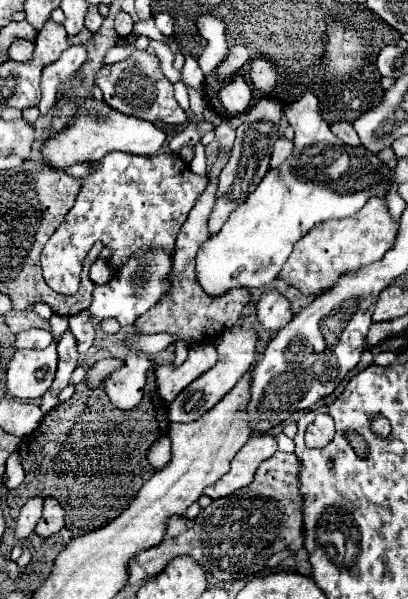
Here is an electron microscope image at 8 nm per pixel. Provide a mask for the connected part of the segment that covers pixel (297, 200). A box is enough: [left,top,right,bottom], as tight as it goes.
[196,95,392,297]

